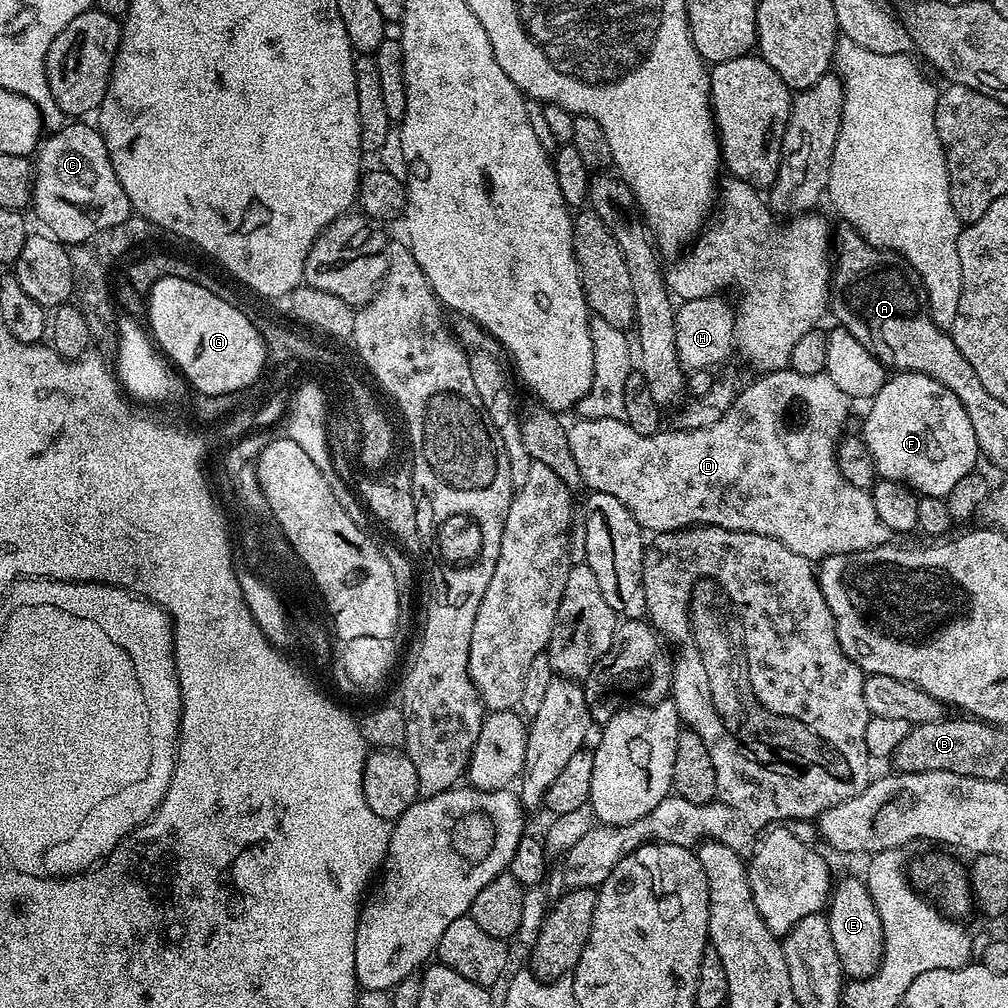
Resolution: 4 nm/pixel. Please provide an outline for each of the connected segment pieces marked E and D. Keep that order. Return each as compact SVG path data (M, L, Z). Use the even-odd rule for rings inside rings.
M844 876L841 880L839 877L832 889L826 915L830 938L834 942L834 950L845 977L862 982L873 976L882 962L884 935L882 918L878 918L878 906L874 906L874 898L870 898L867 883L861 877L860 880L856 876Z
M786 367L779 368L776 372L765 372L755 377L757 380L753 384L748 384L745 388L739 389L736 401L714 422L714 426L702 426L688 430L675 430L676 432L667 432L661 430L655 432L652 436L638 434L628 423L614 418L576 418L573 424L567 425L568 437L570 438L570 451L574 453L574 462L578 462L578 470L582 474L585 485L593 492L602 494L614 494L626 510L640 524L641 529L647 530L652 534L661 532L677 532L679 528L694 528L697 526L707 526L710 528L725 528L726 530L738 530L739 532L749 532L750 534L762 534L766 538L774 538L782 542L794 554L802 554L807 560L819 562L825 560L828 556L834 554L846 554L847 552L857 552L858 550L870 550L883 544L889 543L893 539L894 533L882 522L878 516L878 510L874 510L874 502L871 495L863 488L850 486L846 478L838 470L836 461L836 445L842 439L842 433L845 431L844 419L848 416L848 404L850 397L842 394L834 382L830 382L827 374L798 374L794 369ZM788 408L800 408L804 411L804 417L800 424L788 424Z

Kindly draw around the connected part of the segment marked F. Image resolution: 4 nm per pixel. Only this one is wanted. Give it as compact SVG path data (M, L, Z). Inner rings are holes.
M897 371L885 379L882 390L878 390L878 394L872 397L867 408L868 417L864 420L862 435L874 458L877 477L881 480L907 484L920 496L946 498L961 478L966 478L966 474L974 471L976 460L981 459L980 447L974 426L970 426L970 414L966 414L966 406L962 406L956 395L933 376L921 372Z

